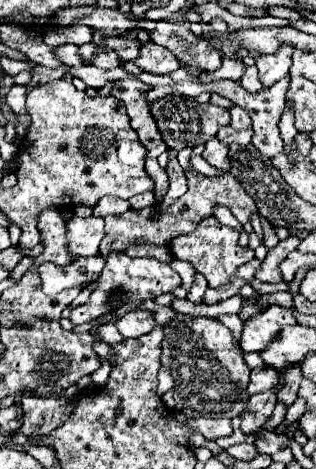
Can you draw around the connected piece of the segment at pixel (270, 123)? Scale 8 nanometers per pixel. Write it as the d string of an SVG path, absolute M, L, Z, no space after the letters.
M290 75L282 77L280 81L276 81L270 89L266 91L260 91L258 95L250 95L246 93L242 87L238 87L232 80L220 80L217 82L210 82L207 84L201 84L197 82L178 82L174 87L181 94L189 97L196 98L202 92L218 93L226 99L230 99L234 105L238 107L246 107L250 119L252 119L252 125L254 125L254 139L252 139L252 145L264 155L264 157L274 157L282 151L284 143L280 139L280 131L278 131L278 121L282 117L282 111L284 111L284 97L286 97L286 89L288 89L288 83L290 83Z

